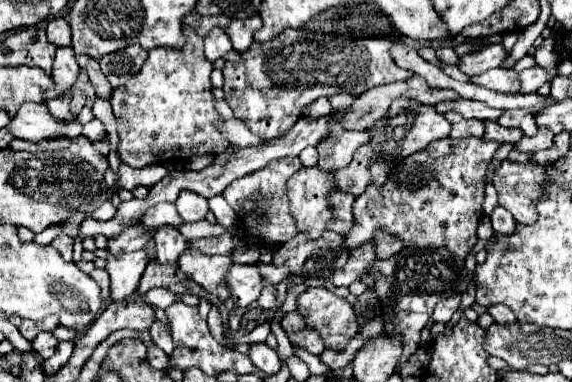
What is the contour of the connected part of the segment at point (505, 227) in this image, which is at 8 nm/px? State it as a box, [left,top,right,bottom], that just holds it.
[489,206,515,234]

